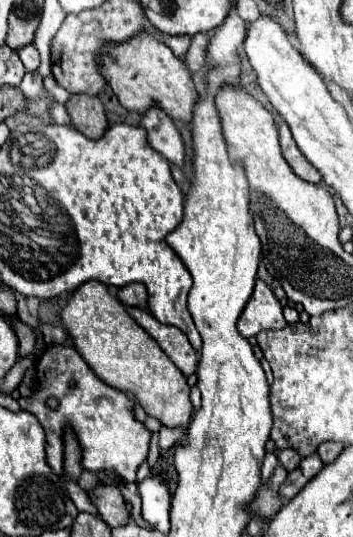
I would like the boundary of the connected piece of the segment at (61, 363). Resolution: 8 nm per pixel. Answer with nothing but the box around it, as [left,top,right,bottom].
[19,345,151,481]

